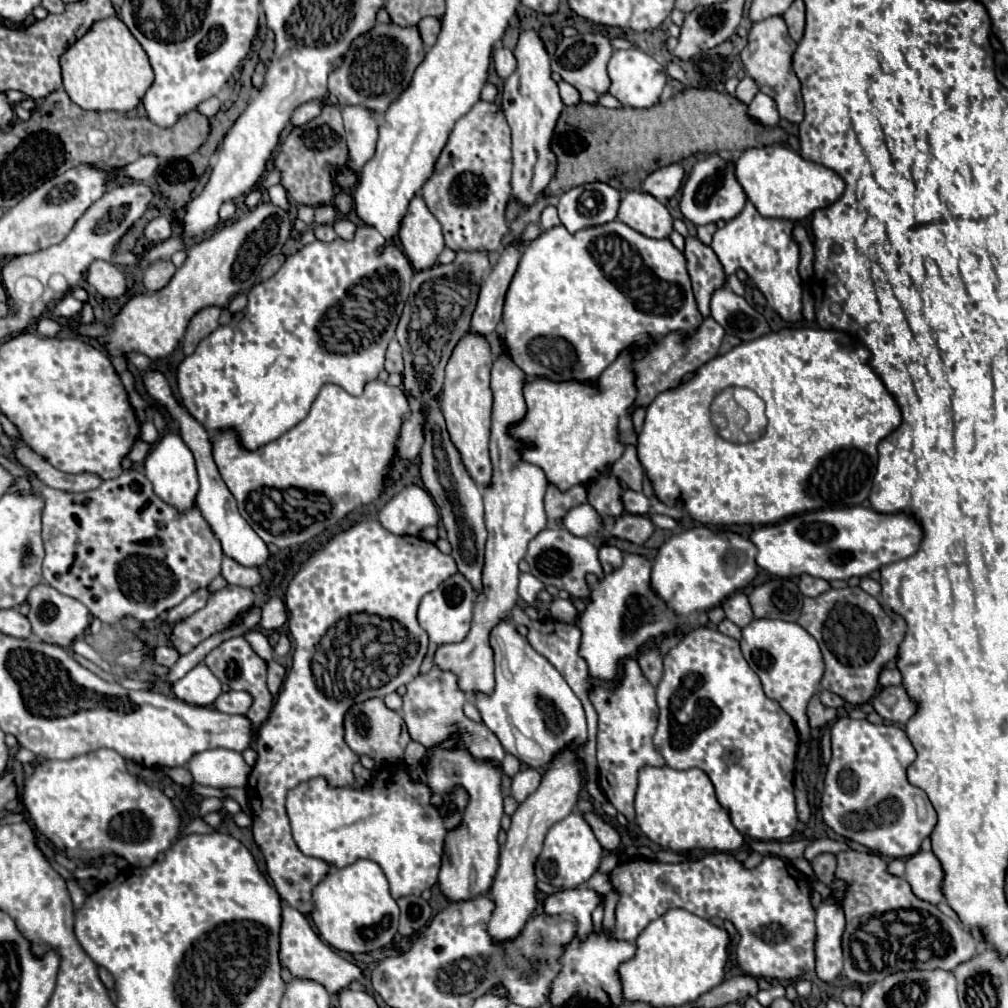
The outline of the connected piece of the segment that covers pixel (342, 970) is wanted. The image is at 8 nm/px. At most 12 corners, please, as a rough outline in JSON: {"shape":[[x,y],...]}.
{"shape":[[283,905],[279,961],[331,995],[363,977]]}

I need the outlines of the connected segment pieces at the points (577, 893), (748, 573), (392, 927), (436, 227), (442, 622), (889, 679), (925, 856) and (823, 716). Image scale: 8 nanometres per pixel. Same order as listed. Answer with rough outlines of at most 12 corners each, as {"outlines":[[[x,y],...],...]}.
{"outlines":[[[563,889],[543,901],[547,915],[577,921],[579,939],[591,933],[599,905],[593,889]],[[693,527],[661,545],[651,587],[679,615],[759,573],[755,545]],[[373,861],[331,867],[311,919],[333,949],[369,953],[399,907]],[[421,195],[399,225],[399,243],[417,271],[445,247]],[[461,573],[421,599],[419,625],[437,645],[463,641],[475,589]],[[897,667],[885,669],[879,677],[881,687],[901,685]],[[931,851],[907,859],[905,879],[915,897],[943,901],[943,867]],[[815,695],[807,715],[811,729],[821,729],[835,721],[837,711],[825,707]]]}

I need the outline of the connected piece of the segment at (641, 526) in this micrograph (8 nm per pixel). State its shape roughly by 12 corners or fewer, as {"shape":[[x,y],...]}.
{"shape":[[623,513],[613,537],[643,545],[655,531],[647,515]]}

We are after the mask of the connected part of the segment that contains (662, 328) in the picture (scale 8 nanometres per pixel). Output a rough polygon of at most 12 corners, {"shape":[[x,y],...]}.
{"shape":[[617,219],[523,249],[503,341],[595,381],[697,311],[683,253]]}

